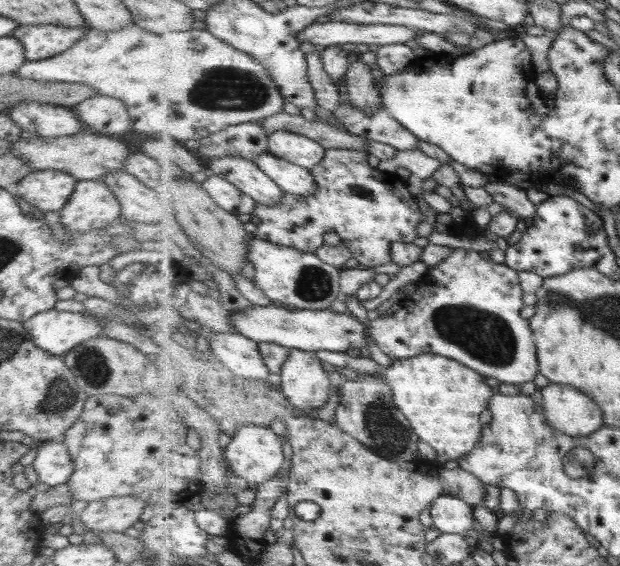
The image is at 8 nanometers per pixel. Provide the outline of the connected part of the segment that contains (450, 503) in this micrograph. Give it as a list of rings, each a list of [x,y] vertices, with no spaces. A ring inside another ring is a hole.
[[[445,495],[435,501],[431,509],[433,528],[443,533],[463,534],[475,526],[475,507],[458,496]]]

